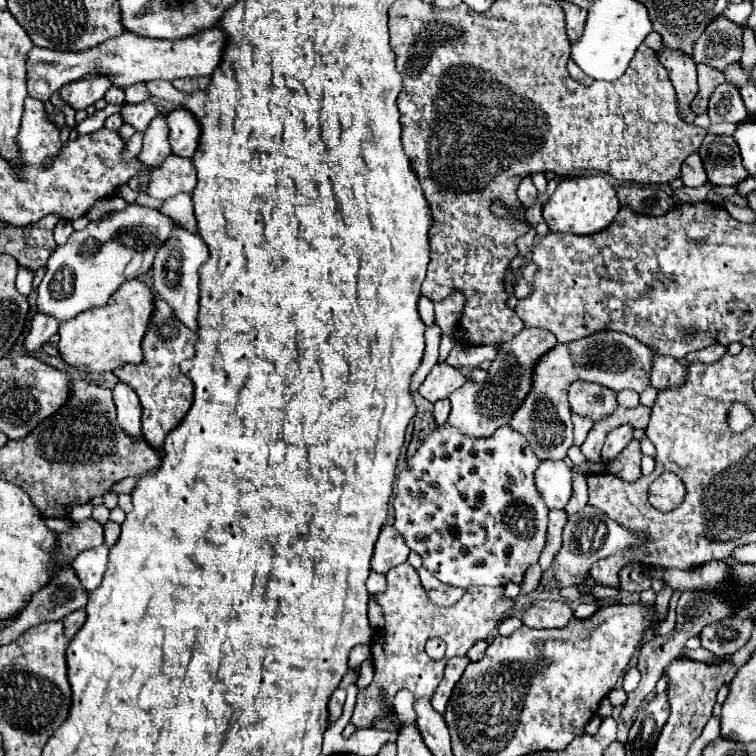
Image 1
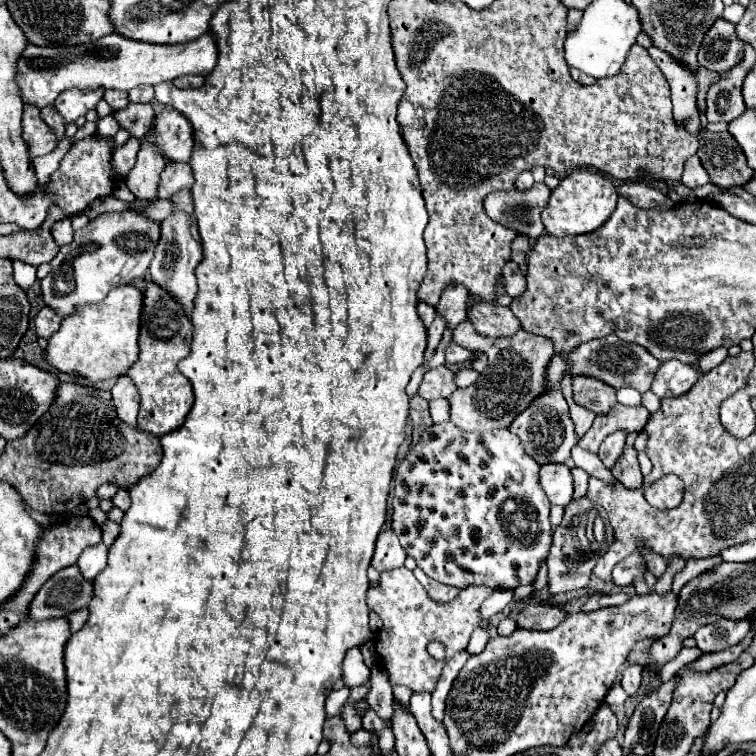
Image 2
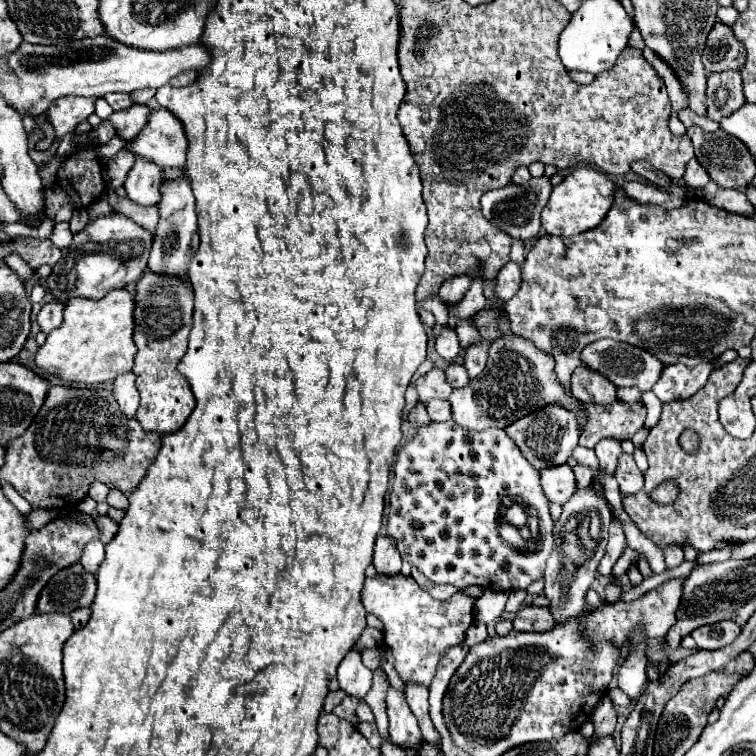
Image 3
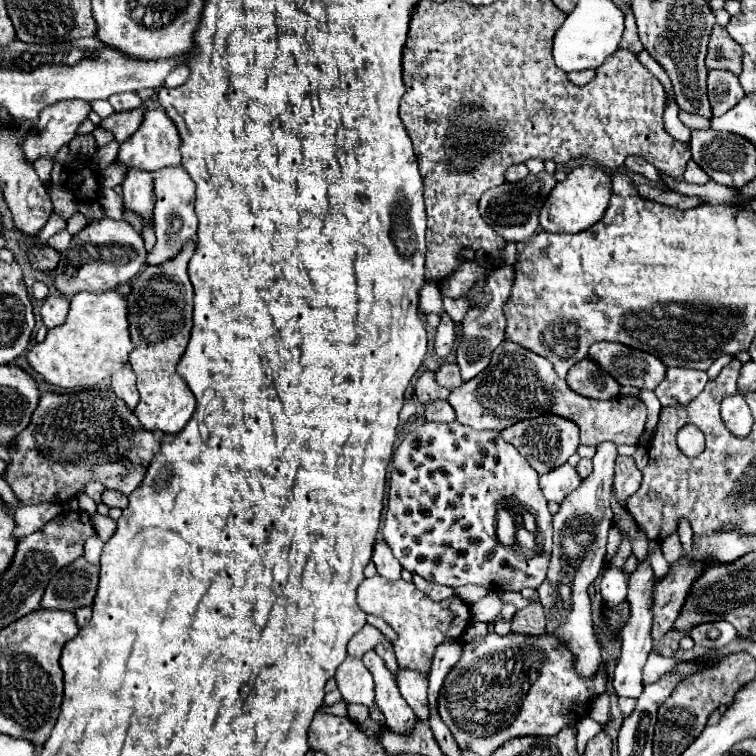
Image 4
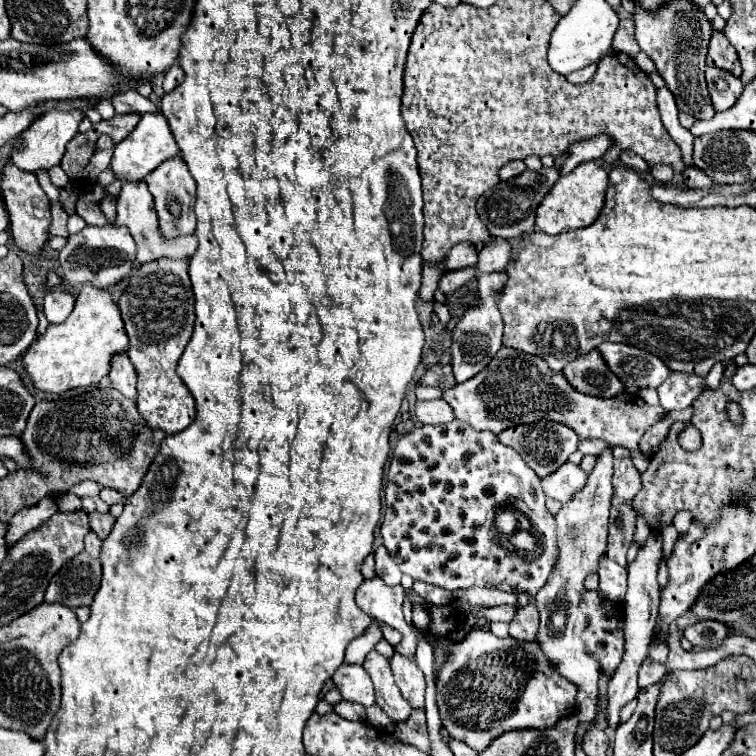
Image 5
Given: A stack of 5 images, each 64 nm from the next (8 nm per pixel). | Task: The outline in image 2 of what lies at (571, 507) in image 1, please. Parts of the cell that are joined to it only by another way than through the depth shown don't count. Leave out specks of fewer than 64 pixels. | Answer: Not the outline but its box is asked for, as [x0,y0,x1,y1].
[572,468,588,498]

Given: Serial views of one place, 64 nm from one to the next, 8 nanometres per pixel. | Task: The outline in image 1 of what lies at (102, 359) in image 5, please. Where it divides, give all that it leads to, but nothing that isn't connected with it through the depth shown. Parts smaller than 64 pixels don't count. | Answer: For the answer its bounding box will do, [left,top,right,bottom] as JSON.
[58,278,154,372]

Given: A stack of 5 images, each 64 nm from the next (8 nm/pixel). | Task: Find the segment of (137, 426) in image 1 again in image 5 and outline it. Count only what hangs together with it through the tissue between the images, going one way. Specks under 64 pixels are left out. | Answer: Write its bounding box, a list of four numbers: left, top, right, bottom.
[108,354,136,400]

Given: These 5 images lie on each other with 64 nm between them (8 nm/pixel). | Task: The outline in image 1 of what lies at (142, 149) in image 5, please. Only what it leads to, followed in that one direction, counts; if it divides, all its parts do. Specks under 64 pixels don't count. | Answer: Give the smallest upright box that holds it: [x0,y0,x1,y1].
[168,108,200,156]

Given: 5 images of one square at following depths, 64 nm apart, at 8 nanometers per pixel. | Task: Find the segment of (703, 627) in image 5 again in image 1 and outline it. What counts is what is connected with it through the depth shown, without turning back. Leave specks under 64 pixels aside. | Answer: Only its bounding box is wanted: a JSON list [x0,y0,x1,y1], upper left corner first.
[700,616,754,656]

